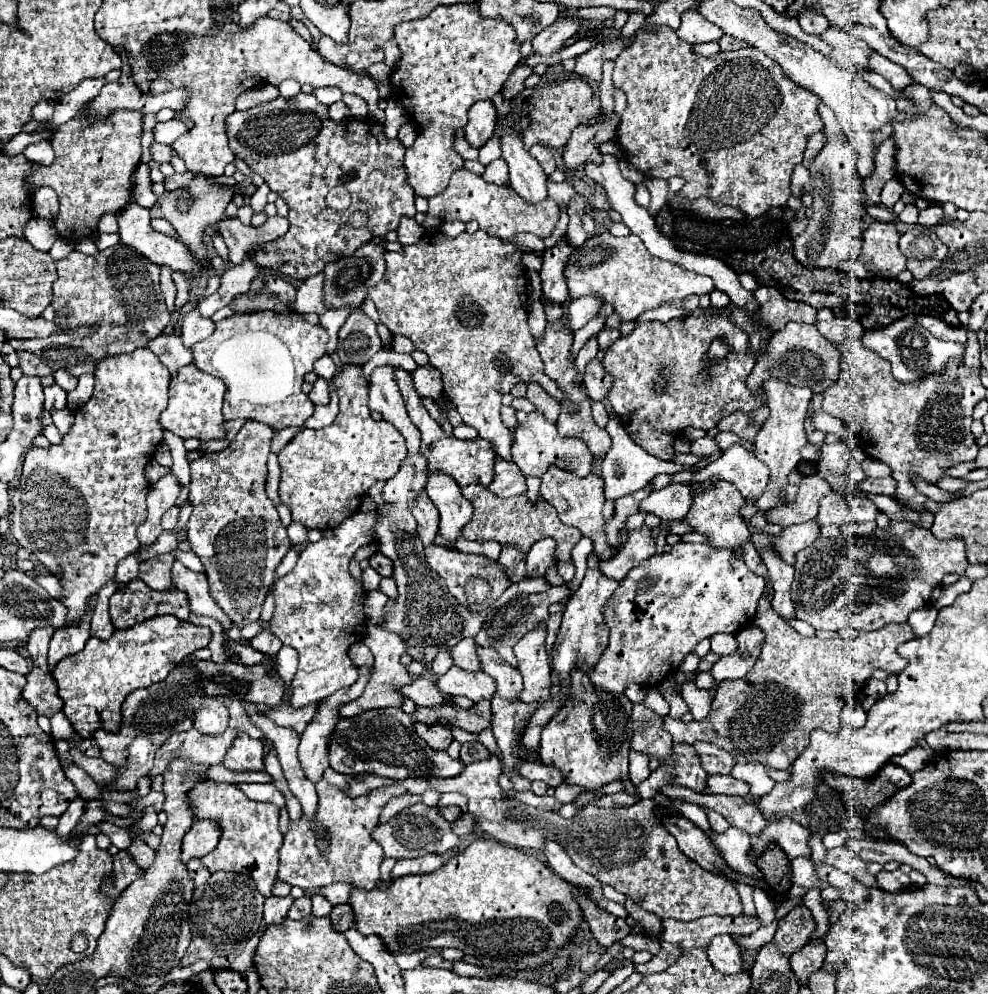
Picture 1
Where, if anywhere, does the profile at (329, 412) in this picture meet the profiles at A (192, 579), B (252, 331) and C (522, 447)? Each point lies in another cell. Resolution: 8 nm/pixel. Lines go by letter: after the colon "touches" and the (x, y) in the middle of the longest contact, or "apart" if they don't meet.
A: apart
B: touches (309, 417)
C: apart

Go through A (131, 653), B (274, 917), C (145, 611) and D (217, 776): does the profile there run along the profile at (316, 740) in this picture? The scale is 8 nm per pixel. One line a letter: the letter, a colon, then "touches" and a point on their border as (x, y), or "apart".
A: apart
B: apart
C: apart
D: apart

